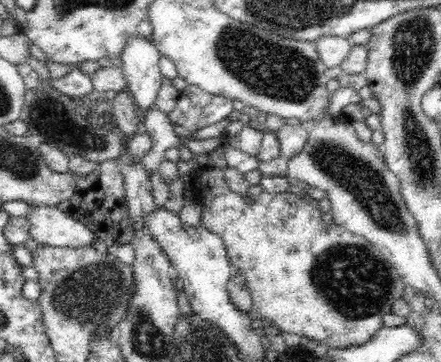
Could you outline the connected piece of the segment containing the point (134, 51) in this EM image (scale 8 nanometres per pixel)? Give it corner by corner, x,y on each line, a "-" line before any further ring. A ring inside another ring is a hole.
128,36
128,40
124,40
124,48
121,49
122,70
128,83
127,91
133,99
133,103
137,106
139,114
142,115
146,111
155,109
156,99
162,84
163,76
159,68
160,51
155,47
152,40
148,40
146,36

